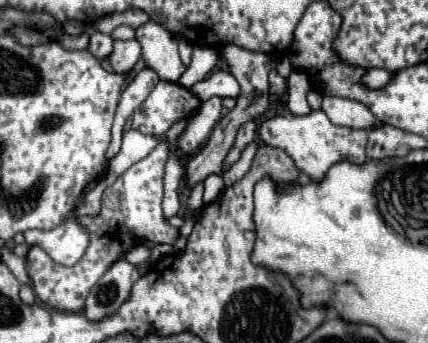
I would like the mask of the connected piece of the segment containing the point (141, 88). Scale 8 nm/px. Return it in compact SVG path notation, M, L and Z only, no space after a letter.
M141 69L133 81L127 85L127 89L123 91L121 99L119 99L119 107L115 113L115 121L113 121L113 139L107 151L107 159L113 159L119 149L121 149L121 137L123 137L123 125L127 121L127 117L133 115L133 111L147 99L147 95L151 93L151 89L159 83L159 75L153 69Z

